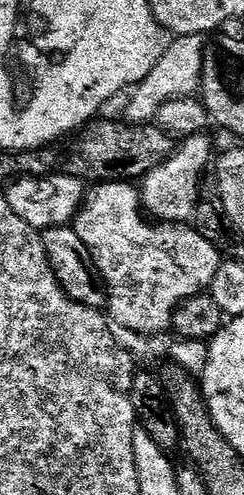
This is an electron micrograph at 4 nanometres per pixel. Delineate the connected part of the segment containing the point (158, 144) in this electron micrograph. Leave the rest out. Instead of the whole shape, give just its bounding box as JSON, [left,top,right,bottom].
[66,120,174,182]

